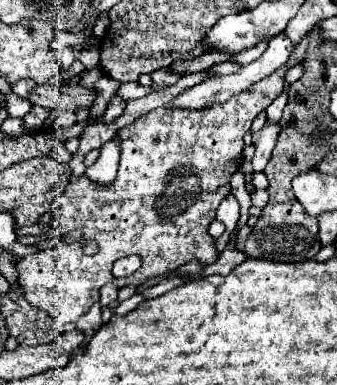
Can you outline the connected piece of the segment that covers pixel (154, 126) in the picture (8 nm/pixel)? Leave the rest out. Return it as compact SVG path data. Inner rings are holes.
M303 37L289 61L259 81L257 85L249 87L247 91L237 93L237 97L229 99L227 103L217 103L207 109L189 111L189 109L153 109L147 115L141 115L131 125L123 127L119 131L121 137L121 161L117 169L117 177L113 179L113 185L93 185L87 175L71 177L65 193L55 199L53 203L53 229L61 235L61 243L37 251L35 255L27 255L17 263L19 283L23 287L25 299L47 311L55 323L75 323L95 301L99 301L99 289L105 283L113 283L117 287L125 287L131 283L143 283L153 275L161 275L167 271L173 271L175 267L199 259L203 263L213 263L219 255L215 251L215 239L209 235L209 223L215 219L215 209L231 193L229 179L235 173L235 169L241 163L241 151L243 151L243 135L251 129L253 119L273 101L273 95L279 97L285 85L285 73L293 65L301 63L305 57L305 47L309 47L309 39ZM79 231L83 237L95 239L99 243L99 253L93 257L87 257L79 245L79 241L69 243L69 233ZM127 255L141 255L143 263L137 269L137 273L129 277L115 277L111 273L111 267L117 259Z

